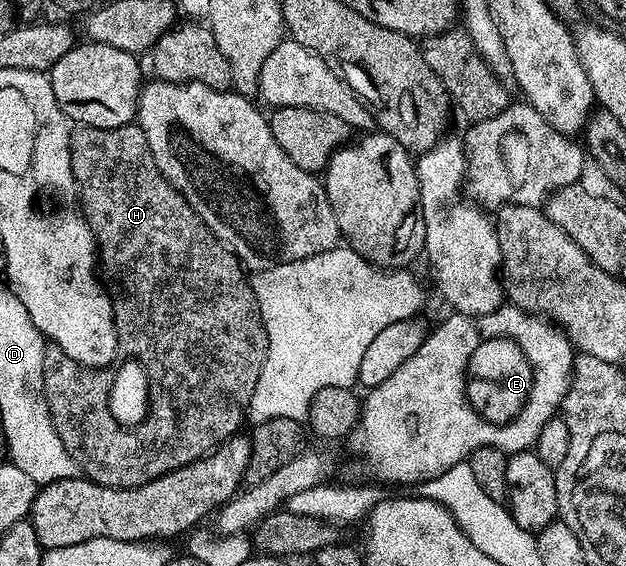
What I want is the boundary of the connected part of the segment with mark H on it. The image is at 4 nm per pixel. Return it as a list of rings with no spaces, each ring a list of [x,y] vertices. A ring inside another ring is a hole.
[[[131,124],[129,126],[121,126],[120,128],[96,128],[95,126],[80,126],[75,125],[70,132],[70,159],[72,160],[72,168],[74,169],[74,180],[77,182],[79,186],[79,205],[80,209],[83,213],[83,217],[85,218],[86,222],[90,226],[90,230],[94,234],[96,248],[98,251],[98,258],[100,261],[100,266],[104,268],[104,272],[106,274],[106,278],[104,277],[105,283],[108,287],[108,293],[111,298],[111,302],[113,304],[113,314],[114,314],[114,327],[117,330],[117,340],[119,351],[129,359],[133,359],[136,362],[141,363],[142,367],[145,369],[148,383],[149,383],[149,396],[150,396],[150,403],[149,403],[149,410],[146,414],[146,418],[143,419],[141,423],[139,423],[136,427],[129,427],[129,426],[122,426],[120,423],[117,422],[116,419],[113,418],[112,412],[109,411],[109,381],[110,376],[107,371],[104,370],[93,370],[91,367],[81,367],[78,362],[73,361],[68,355],[55,346],[47,347],[45,352],[44,364],[41,366],[41,372],[39,374],[40,379],[40,390],[42,386],[42,390],[46,393],[46,399],[44,399],[44,405],[47,410],[50,412],[50,421],[54,423],[54,427],[56,428],[56,432],[60,436],[60,444],[64,444],[64,448],[68,452],[68,456],[72,456],[72,460],[74,463],[77,464],[79,471],[85,477],[89,478],[90,481],[95,482],[96,484],[100,484],[101,486],[116,486],[120,490],[133,490],[135,486],[143,486],[144,484],[148,484],[152,480],[156,480],[160,476],[164,476],[167,474],[169,470],[175,470],[176,468],[184,468],[188,464],[192,464],[197,458],[203,457],[207,454],[211,454],[218,446],[221,446],[223,442],[227,442],[230,437],[234,434],[239,433],[243,429],[242,427],[242,418],[244,422],[244,415],[247,413],[250,401],[252,400],[252,392],[256,392],[256,380],[260,380],[260,372],[264,368],[264,364],[266,363],[266,353],[268,352],[268,340],[266,339],[266,326],[262,322],[262,313],[260,312],[258,301],[256,300],[256,296],[254,295],[254,287],[252,285],[251,279],[248,277],[247,271],[244,269],[241,262],[238,261],[238,258],[226,245],[220,241],[212,230],[206,227],[204,224],[204,220],[200,220],[200,216],[189,206],[186,201],[184,200],[184,196],[178,192],[178,189],[171,184],[161,174],[158,170],[158,165],[154,163],[154,157],[152,156],[152,152],[148,148],[148,140],[146,139],[146,133],[142,131],[142,129],[136,125]]]

